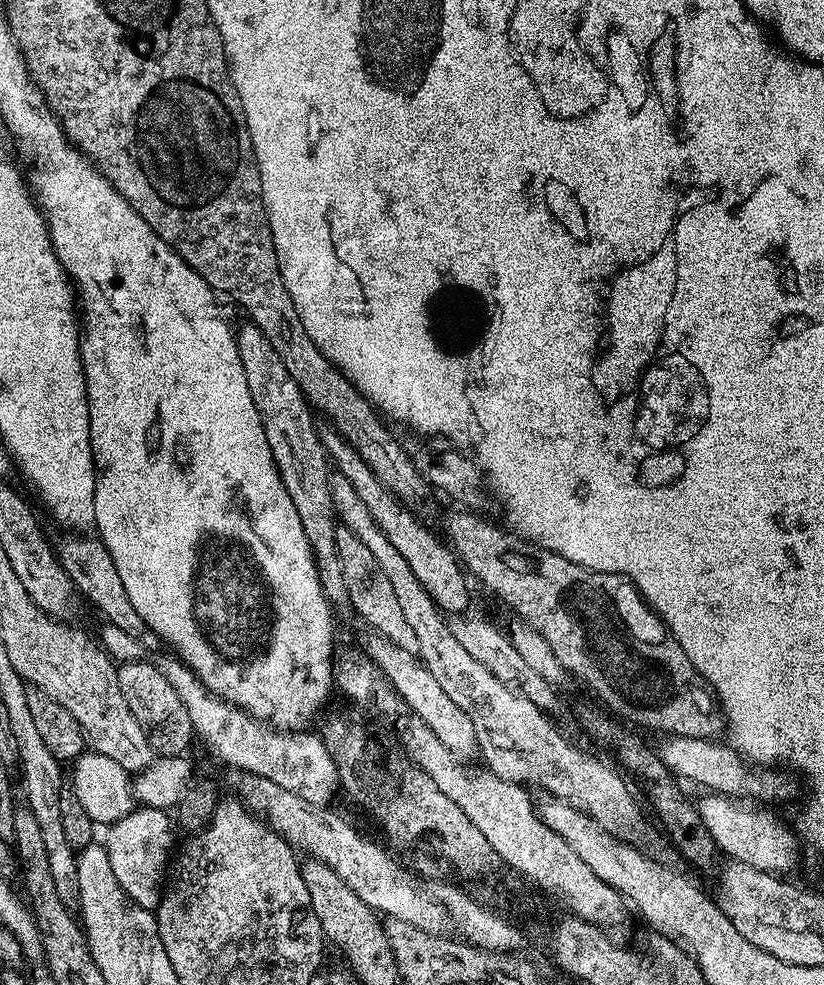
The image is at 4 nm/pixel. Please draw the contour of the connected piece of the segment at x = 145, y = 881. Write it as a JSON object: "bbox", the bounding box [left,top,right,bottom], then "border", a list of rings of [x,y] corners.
{"bbox":[104,807,174,912],"border":[[[139,807],[109,825],[104,841],[114,878],[126,895],[143,909],[154,912],[160,904],[174,846],[174,822],[165,809]]]}

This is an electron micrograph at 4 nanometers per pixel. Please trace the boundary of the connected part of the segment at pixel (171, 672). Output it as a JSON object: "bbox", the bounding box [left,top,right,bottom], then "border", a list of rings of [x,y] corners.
{"bbox":[98,623,340,807],"border":[[[105,623],[98,635],[101,647],[115,663],[145,660],[149,657],[158,674],[170,682],[178,698],[181,699],[189,715],[191,728],[195,737],[218,760],[246,774],[260,776],[277,783],[282,790],[302,798],[304,802],[320,807],[329,807],[333,798],[339,793],[340,775],[334,760],[330,758],[324,741],[317,733],[308,730],[302,732],[281,732],[261,721],[253,719],[248,712],[234,704],[226,703],[212,692],[193,674],[192,669],[167,649],[154,650],[152,643],[142,643],[119,629]]]}

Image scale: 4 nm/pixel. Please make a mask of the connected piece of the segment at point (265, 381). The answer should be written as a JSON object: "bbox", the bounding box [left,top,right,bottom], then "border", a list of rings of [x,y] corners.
{"bbox":[234,322,347,605],"border":[[[244,322],[240,329],[235,329],[234,335],[242,358],[242,370],[246,370],[250,398],[254,398],[254,406],[258,406],[258,414],[266,430],[266,442],[286,486],[286,494],[290,494],[290,502],[294,502],[294,510],[298,510],[298,518],[302,518],[302,530],[306,530],[306,538],[312,547],[312,557],[325,597],[331,605],[347,605],[346,578],[342,578],[342,562],[336,545],[338,517],[332,501],[333,473],[328,454],[320,441],[321,431],[316,428],[314,409],[302,394],[298,382],[290,378],[290,370],[286,370],[282,358],[278,358],[274,346],[270,346],[266,334],[262,334],[256,324]]]}

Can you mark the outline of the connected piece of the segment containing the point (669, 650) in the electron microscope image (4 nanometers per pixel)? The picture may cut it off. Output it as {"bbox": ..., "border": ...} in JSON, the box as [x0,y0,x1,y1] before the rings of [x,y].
{"bbox":[444,512,726,740],"border":[[[452,512],[445,522],[444,528],[448,531],[447,539],[450,541],[450,547],[456,554],[457,560],[466,569],[467,575],[473,581],[481,580],[502,603],[508,608],[513,608],[517,612],[519,619],[523,623],[529,624],[534,630],[538,630],[538,634],[542,634],[542,638],[546,638],[550,650],[554,650],[554,658],[558,658],[558,662],[565,670],[569,677],[577,676],[602,703],[613,717],[619,718],[621,721],[629,720],[632,724],[637,724],[640,728],[649,728],[652,732],[664,732],[665,737],[681,736],[682,738],[698,738],[699,740],[711,740],[720,732],[723,733],[726,728],[724,713],[721,712],[719,703],[708,686],[702,674],[698,674],[698,670],[694,666],[694,662],[690,662],[690,658],[686,658],[686,650],[682,650],[682,646],[678,646],[678,642],[669,633],[667,624],[653,612],[648,601],[641,596],[636,585],[628,579],[627,576],[619,576],[613,572],[599,572],[598,570],[590,570],[586,566],[578,566],[578,562],[570,562],[566,558],[562,558],[558,553],[552,552],[549,548],[527,544],[519,535],[513,534],[511,531],[503,532],[500,528],[495,528],[486,520],[475,516],[472,512]]]}

